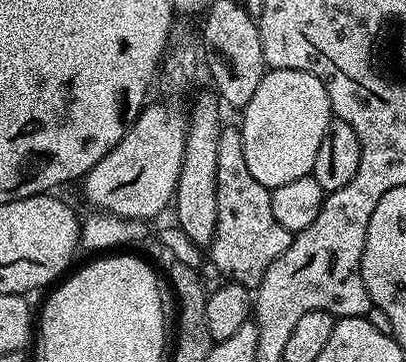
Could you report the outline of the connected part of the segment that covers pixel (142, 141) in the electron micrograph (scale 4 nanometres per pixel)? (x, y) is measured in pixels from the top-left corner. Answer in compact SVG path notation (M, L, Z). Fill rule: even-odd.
M148 102L123 132L119 144L83 176L84 197L96 212L107 212L121 219L153 220L154 215L172 206L186 140L184 116L170 111L163 103Z

